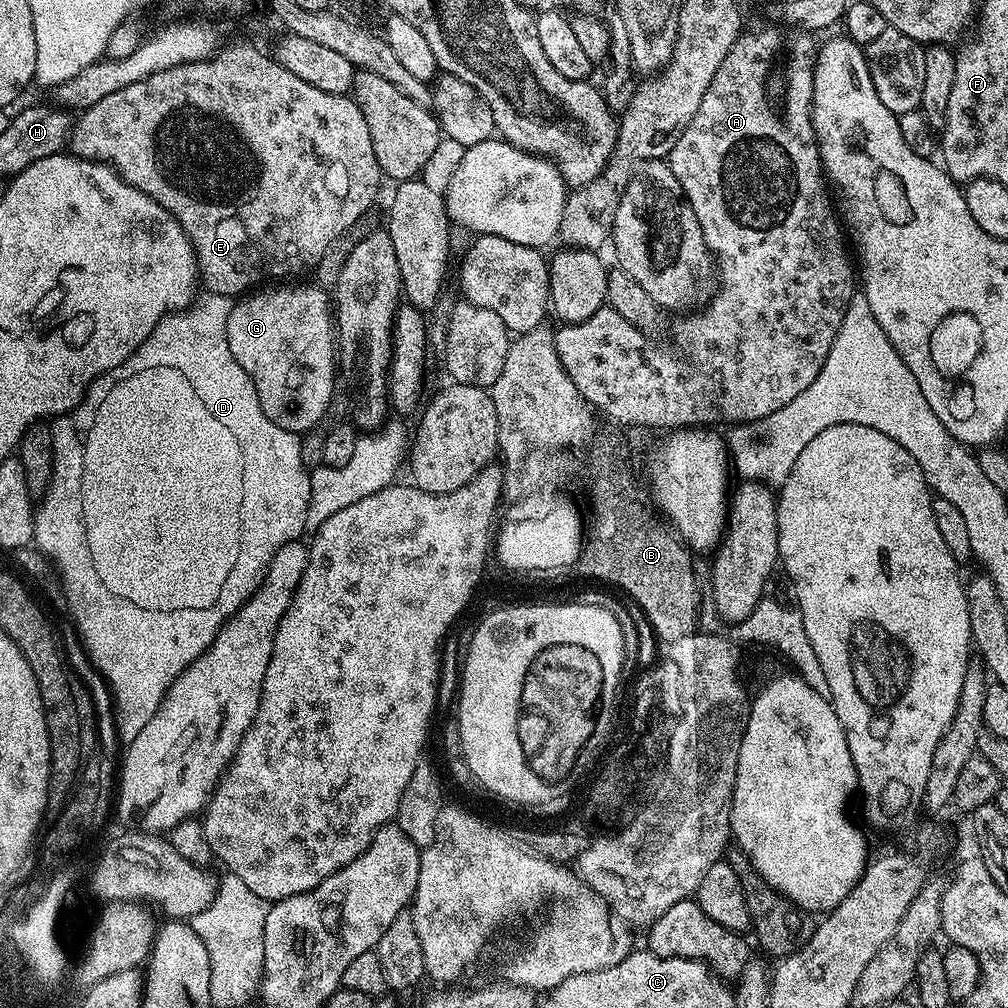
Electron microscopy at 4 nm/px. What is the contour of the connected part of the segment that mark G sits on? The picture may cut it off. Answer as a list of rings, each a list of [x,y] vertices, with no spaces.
[[[288,282],[285,288],[264,286],[249,291],[233,303],[230,318],[226,318],[230,354],[234,354],[234,362],[238,362],[254,382],[266,418],[297,434],[308,432],[319,423],[338,388],[338,345],[334,339],[334,308],[329,293],[315,283],[300,283],[304,282]]]

